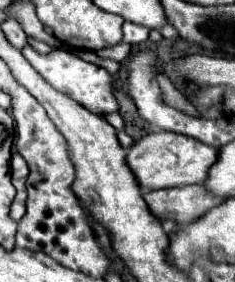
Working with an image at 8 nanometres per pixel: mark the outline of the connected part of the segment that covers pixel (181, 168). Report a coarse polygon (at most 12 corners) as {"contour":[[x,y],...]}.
{"contour":[[157,131],[127,149],[145,191],[203,183],[217,149]]}

